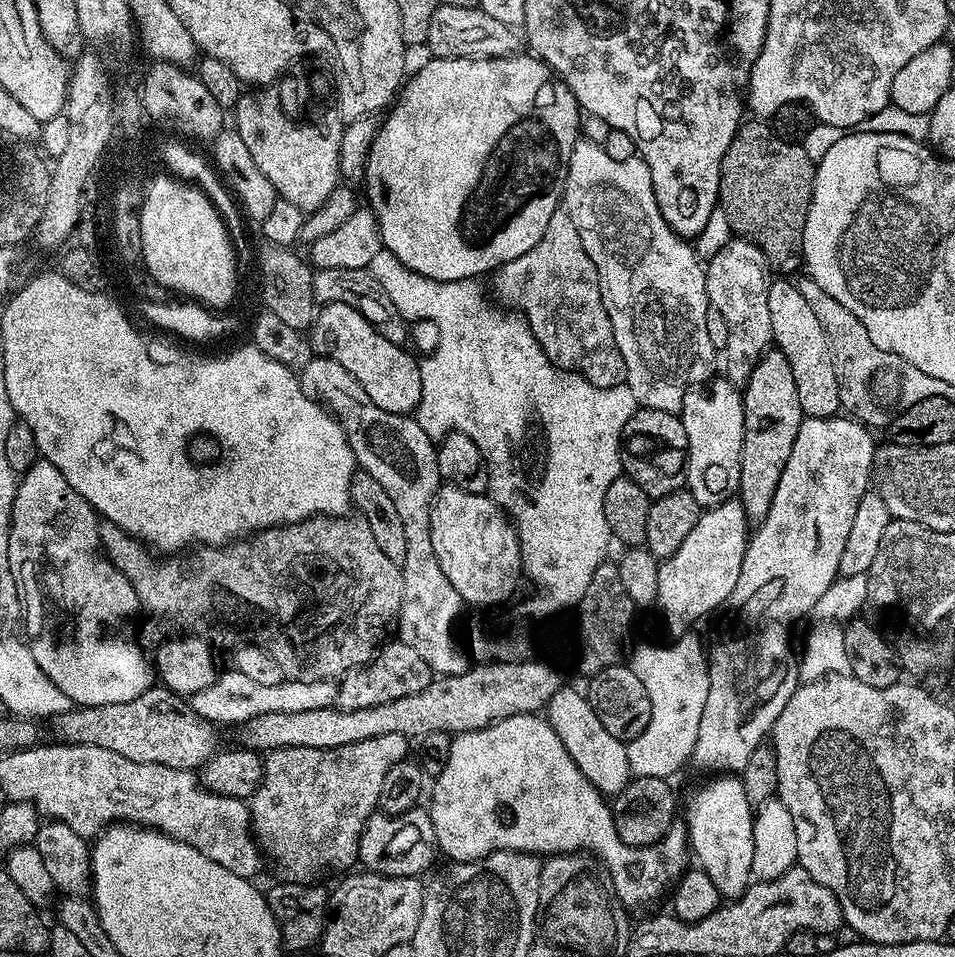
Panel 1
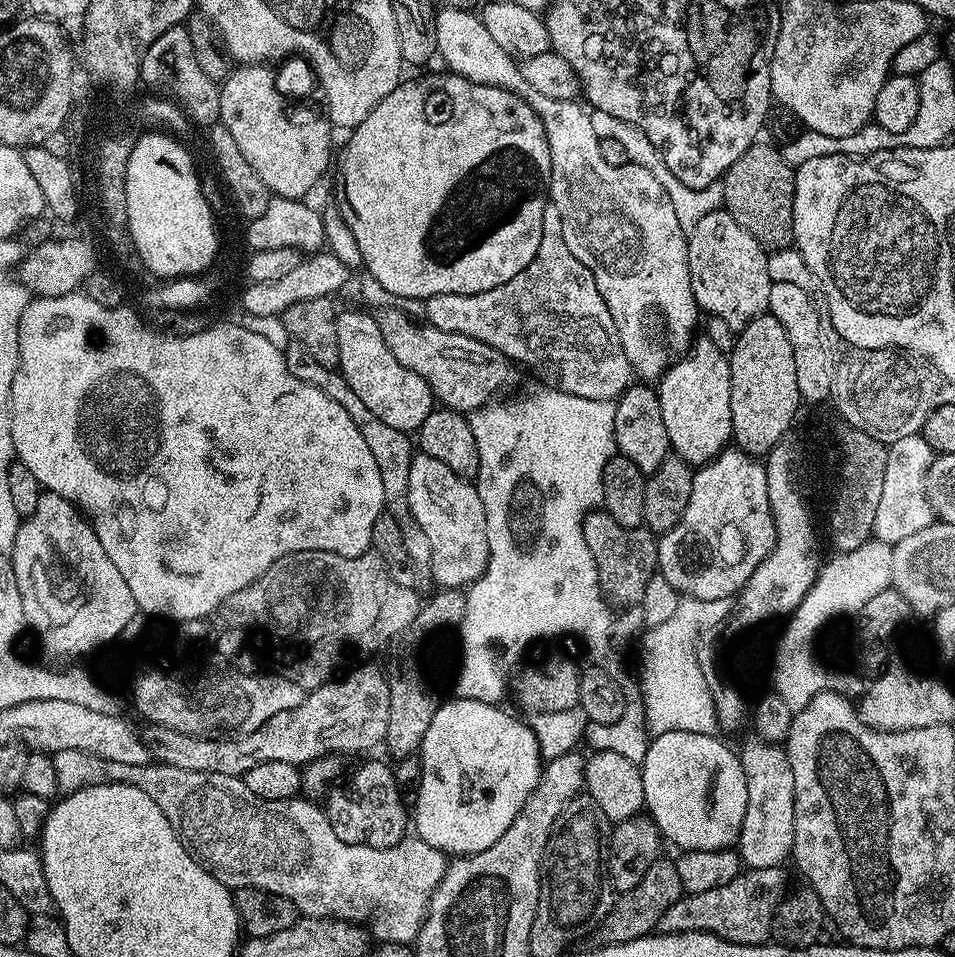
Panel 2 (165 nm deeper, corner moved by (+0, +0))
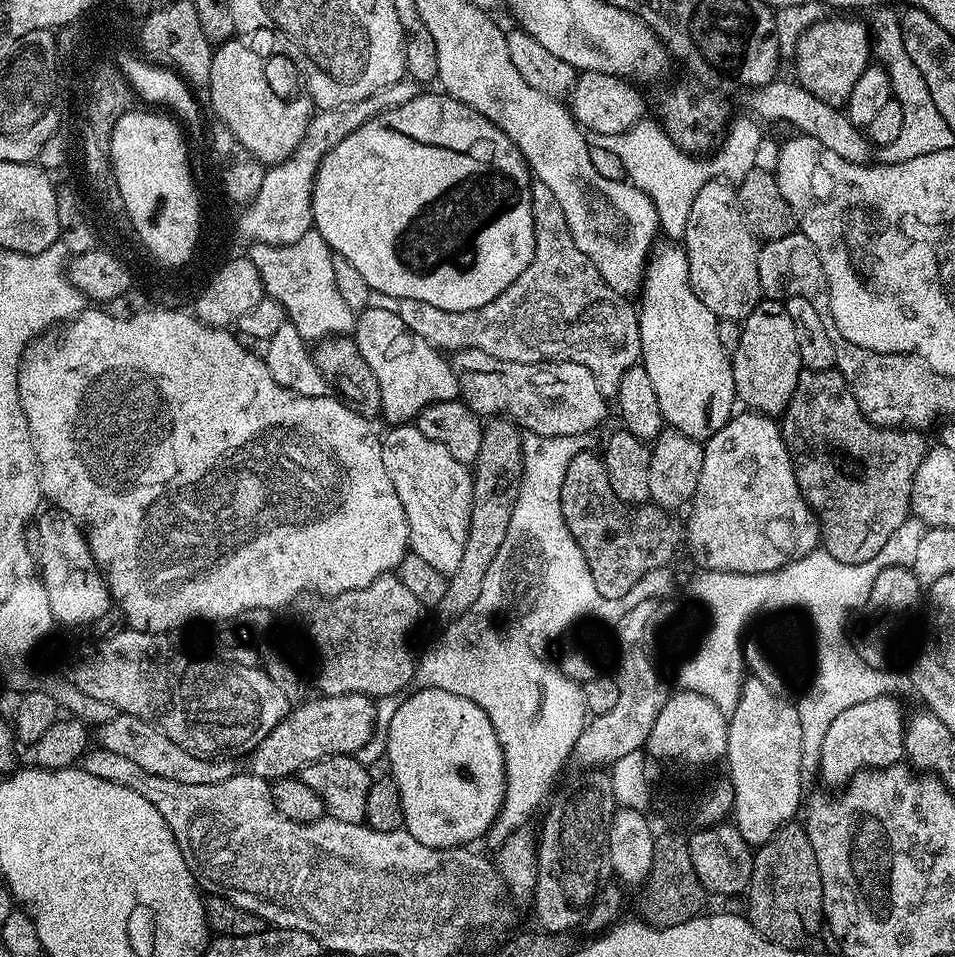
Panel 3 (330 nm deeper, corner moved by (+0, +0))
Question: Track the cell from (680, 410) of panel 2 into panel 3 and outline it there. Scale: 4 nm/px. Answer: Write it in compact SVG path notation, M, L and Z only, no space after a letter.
M668 247L672 248L655 249L648 267L644 269L644 282L638 293L642 363L646 374L650 374L654 394L658 394L658 410L662 410L665 425L703 442L732 419L732 407L738 404L736 383L730 353L722 350L722 341L718 338L718 318L690 286L688 256L683 247Z

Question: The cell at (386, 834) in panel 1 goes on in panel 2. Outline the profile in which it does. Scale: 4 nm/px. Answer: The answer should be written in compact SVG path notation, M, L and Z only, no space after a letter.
M368 760L358 765L356 773L346 780L331 785L326 793L326 811L334 834L338 834L338 838L347 844L369 844L375 848L389 848L405 839L407 832L404 831L410 828L410 812L404 809L404 800L400 797L402 788L397 783L393 769L380 760Z

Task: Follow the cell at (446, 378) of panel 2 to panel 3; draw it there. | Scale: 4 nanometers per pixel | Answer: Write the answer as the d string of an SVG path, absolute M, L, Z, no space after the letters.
M467 348L461 352L455 353L451 357L450 363L456 370L456 376L460 379L459 399L463 400L464 405L481 418L500 418L505 414L507 419L513 424L519 426L525 433L534 436L578 436L583 437L584 432L588 432L591 428L596 428L608 416L609 401L602 394L602 390L598 390L598 382L594 382L594 374L590 374L590 370L586 370L586 366L582 366L578 362L570 362L569 360L543 360L535 364L534 362L506 362L502 358L494 358L494 354L482 354L480 350Z

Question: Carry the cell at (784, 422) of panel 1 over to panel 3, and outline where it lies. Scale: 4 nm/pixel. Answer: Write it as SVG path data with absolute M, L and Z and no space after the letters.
M761 299L760 305L742 321L738 350L731 352L730 359L736 394L745 409L773 418L787 410L798 386L802 365L796 321L790 318L781 301Z

